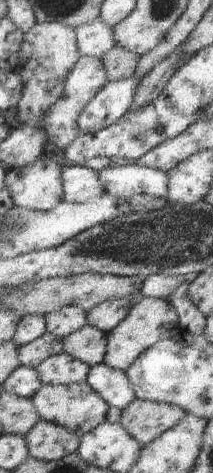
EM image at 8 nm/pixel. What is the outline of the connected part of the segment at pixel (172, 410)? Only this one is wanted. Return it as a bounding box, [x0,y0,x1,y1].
[120,399,187,447]

